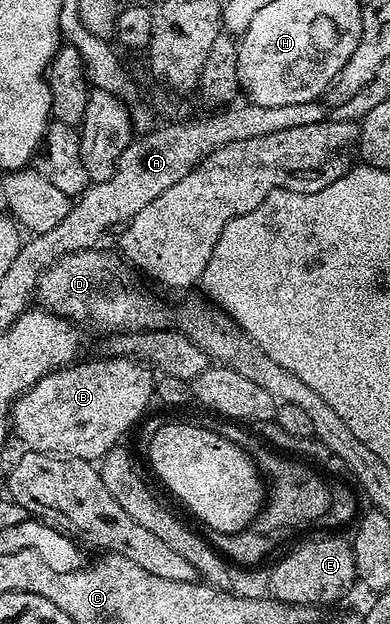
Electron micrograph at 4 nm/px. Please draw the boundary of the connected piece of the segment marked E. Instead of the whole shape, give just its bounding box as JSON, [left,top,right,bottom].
[268,534,357,604]

